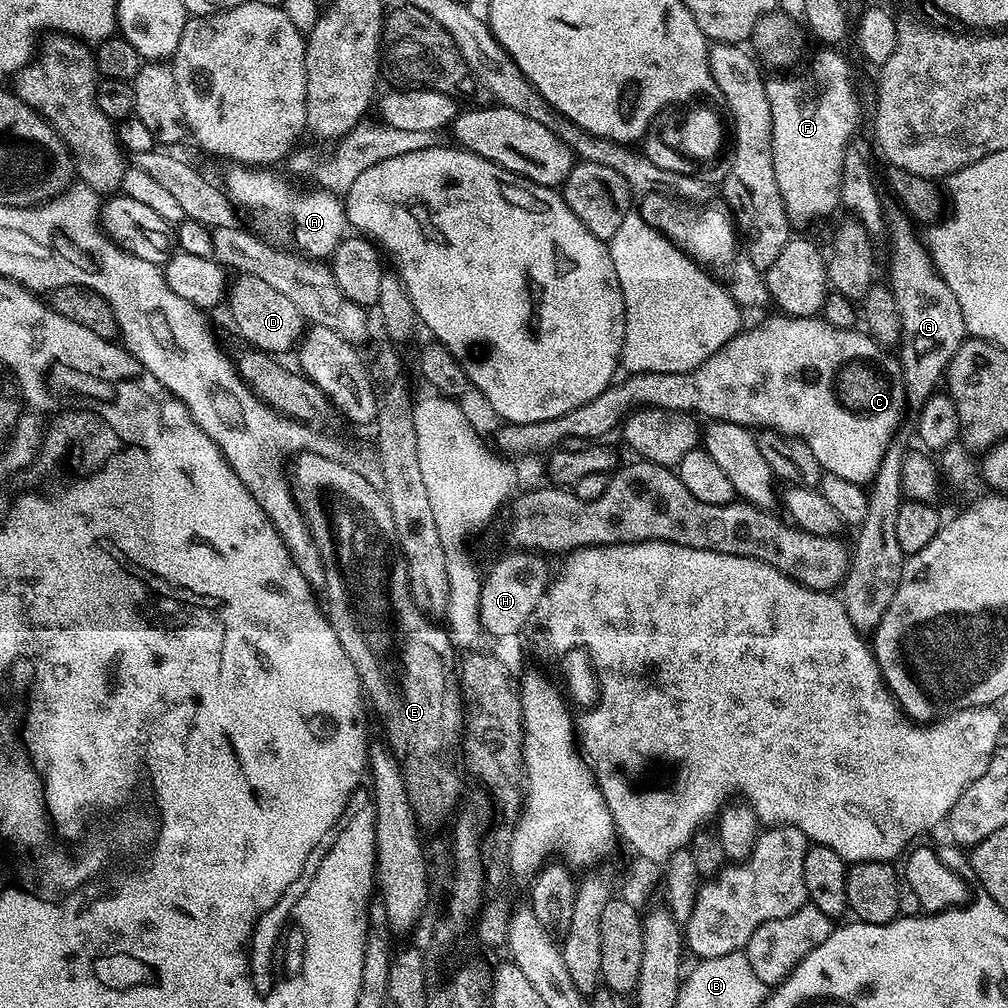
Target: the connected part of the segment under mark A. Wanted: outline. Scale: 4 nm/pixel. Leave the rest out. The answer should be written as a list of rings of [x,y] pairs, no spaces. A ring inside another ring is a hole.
[[[232,162],[227,167],[224,172],[224,184],[222,183],[223,191],[241,213],[249,212],[256,219],[257,226],[261,228],[259,231],[269,241],[277,240],[272,242],[284,246],[287,240],[292,240],[293,246],[297,248],[295,251],[305,257],[331,257],[349,227],[348,215],[344,213],[344,201],[339,195],[330,191],[313,190],[314,192],[303,196],[291,184],[293,181],[287,175],[275,176],[273,169],[268,166],[249,166]]]

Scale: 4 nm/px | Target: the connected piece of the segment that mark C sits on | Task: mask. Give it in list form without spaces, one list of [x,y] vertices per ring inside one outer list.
[[[775,314],[769,320],[764,320],[761,324],[756,324],[753,328],[745,327],[737,332],[734,339],[726,342],[726,346],[719,348],[715,354],[706,362],[702,362],[692,372],[637,372],[621,379],[624,388],[613,382],[608,385],[612,392],[624,392],[624,408],[620,408],[620,400],[616,400],[616,418],[623,421],[629,412],[637,406],[642,408],[661,408],[662,410],[678,410],[695,414],[697,417],[707,418],[709,421],[721,420],[722,422],[734,422],[741,424],[744,428],[753,430],[771,430],[778,432],[782,436],[791,436],[794,440],[801,440],[808,452],[814,454],[814,458],[820,463],[821,469],[827,475],[846,478],[846,482],[854,482],[861,486],[867,485],[876,477],[876,471],[880,469],[882,458],[891,444],[891,440],[897,429],[900,428],[902,421],[906,416],[906,407],[904,401],[903,379],[898,371],[898,364],[895,359],[892,360],[887,351],[881,348],[867,331],[853,330],[851,328],[835,328],[830,326],[824,319],[816,316],[785,316]]]

